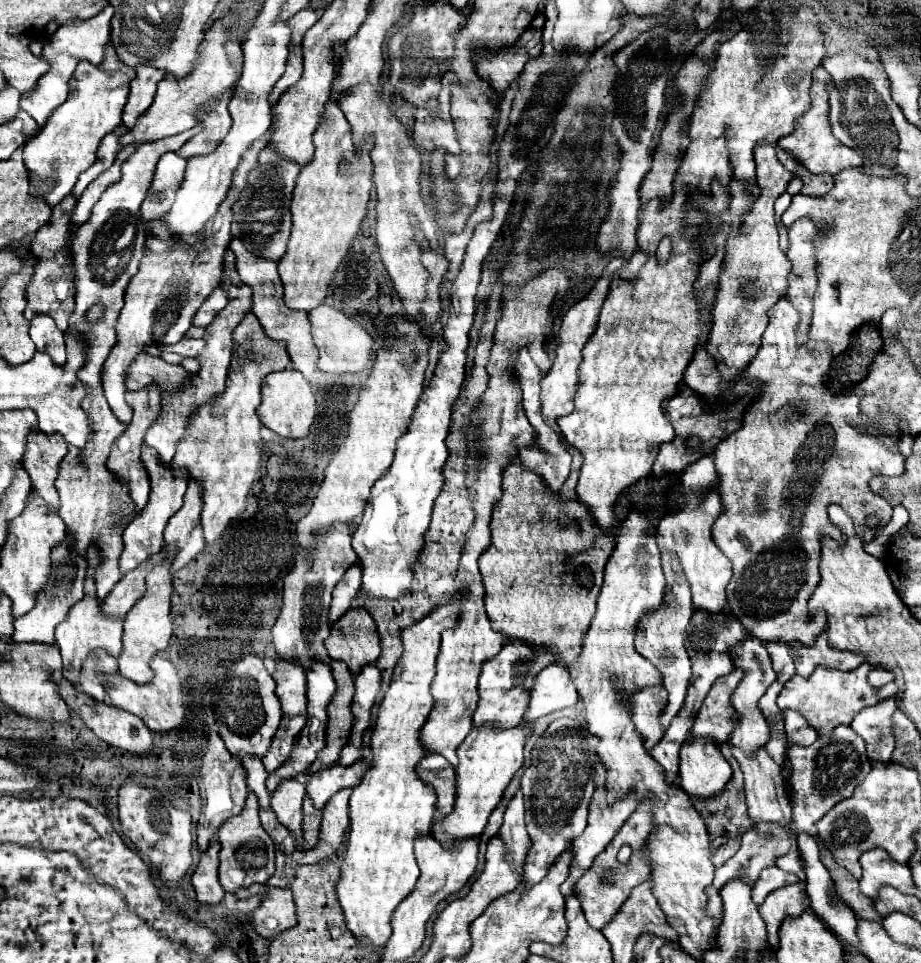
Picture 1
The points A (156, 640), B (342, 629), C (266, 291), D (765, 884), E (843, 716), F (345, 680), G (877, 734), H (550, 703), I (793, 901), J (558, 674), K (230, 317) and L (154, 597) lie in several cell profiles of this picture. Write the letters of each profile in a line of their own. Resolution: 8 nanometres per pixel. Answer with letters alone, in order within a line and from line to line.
A L
B
C
D
E
F
G
H J
I
K

